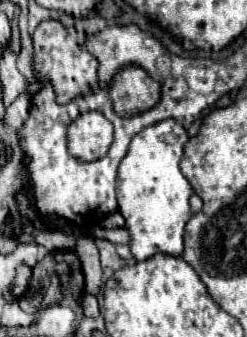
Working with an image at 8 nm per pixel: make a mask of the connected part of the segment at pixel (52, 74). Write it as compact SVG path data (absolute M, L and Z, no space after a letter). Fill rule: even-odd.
M53 20L41 22L33 34L35 68L39 70L41 80L33 86L27 86L29 94L35 94L39 90L39 86L43 86L45 82L53 82L59 102L69 102L71 98L91 90L91 84L97 78L97 60L85 52L83 40L85 40L85 36L79 34L75 28L71 28L71 30L63 28L59 22L53 22Z

